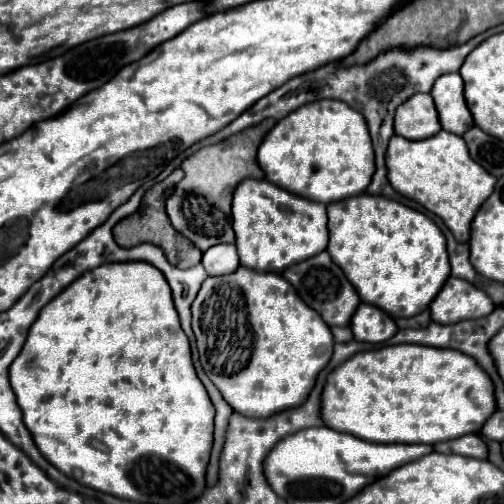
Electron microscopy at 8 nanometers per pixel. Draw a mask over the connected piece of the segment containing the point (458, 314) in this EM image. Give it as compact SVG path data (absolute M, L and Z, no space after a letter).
M448 278L440 294L430 304L430 314L434 322L440 324L456 324L462 320L476 320L484 318L494 310L494 302L460 278Z

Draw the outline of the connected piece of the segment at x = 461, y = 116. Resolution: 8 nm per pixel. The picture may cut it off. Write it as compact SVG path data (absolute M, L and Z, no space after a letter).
M444 74L440 76L434 86L430 96L434 98L440 124L444 130L462 136L466 130L474 126L472 114L466 106L464 94L462 94L462 76L460 74Z

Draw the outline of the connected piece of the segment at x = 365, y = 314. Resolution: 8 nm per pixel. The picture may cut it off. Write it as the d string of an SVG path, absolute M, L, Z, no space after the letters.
M368 304L358 306L356 314L352 316L350 328L358 342L370 342L370 344L386 342L398 330L390 314L384 314L384 310L376 310L376 306Z

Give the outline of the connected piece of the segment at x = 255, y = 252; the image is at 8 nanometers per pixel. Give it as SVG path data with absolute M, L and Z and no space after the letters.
M244 180L234 192L232 228L240 266L256 272L282 274L288 266L320 254L328 245L326 206L288 194L266 180Z

